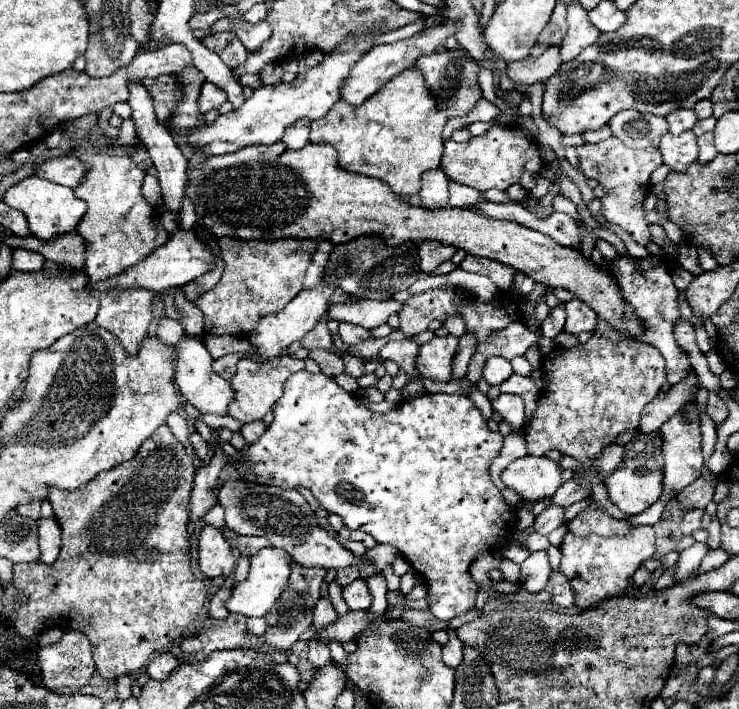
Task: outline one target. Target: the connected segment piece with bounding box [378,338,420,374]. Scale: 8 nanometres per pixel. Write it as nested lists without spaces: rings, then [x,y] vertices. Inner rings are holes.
[[[404,338],[404,340],[390,340],[382,350],[380,350],[380,358],[382,360],[392,360],[400,366],[400,370],[414,374],[414,358],[418,354],[418,344],[412,338]]]

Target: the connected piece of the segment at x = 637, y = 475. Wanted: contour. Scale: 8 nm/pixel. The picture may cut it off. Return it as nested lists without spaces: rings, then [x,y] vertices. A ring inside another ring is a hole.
[[[656,458],[622,460],[618,470],[604,482],[610,500],[624,514],[642,514],[662,494],[664,472]]]

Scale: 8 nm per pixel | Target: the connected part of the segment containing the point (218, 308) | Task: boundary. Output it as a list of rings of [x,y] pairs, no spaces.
[[[226,236],[218,238],[218,246],[224,260],[224,274],[212,290],[200,294],[192,304],[204,314],[206,334],[246,336],[262,316],[280,312],[302,290],[318,242],[296,239],[246,242]]]

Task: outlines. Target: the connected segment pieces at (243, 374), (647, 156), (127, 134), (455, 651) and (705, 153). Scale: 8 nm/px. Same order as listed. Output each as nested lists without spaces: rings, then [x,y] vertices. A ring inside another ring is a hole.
[[[278,356],[278,358],[274,358],[274,362],[258,362],[258,360],[242,358],[238,362],[234,378],[230,380],[232,390],[234,390],[234,400],[228,406],[228,414],[242,422],[262,420],[264,414],[270,412],[272,404],[282,396],[284,380],[302,368],[304,368],[304,362],[298,358],[292,358],[292,356]]]
[[[608,138],[600,144],[580,146],[580,164],[586,178],[596,178],[608,190],[608,194],[600,199],[602,216],[609,223],[622,226],[638,244],[646,246],[650,242],[650,230],[644,218],[643,202],[650,190],[650,174],[662,164],[660,150],[630,150],[618,138]]]
[[[130,118],[124,120],[124,124],[118,132],[118,140],[122,142],[122,146],[128,146],[128,148],[132,148],[136,144],[136,130],[134,130],[134,124]]]
[[[450,630],[448,634],[450,634],[450,640],[442,648],[442,660],[444,660],[446,666],[458,668],[460,662],[462,662],[462,658],[464,658],[464,644],[454,636],[454,630]]]
[[[706,132],[706,134],[698,136],[698,148],[700,148],[698,162],[710,162],[710,160],[714,160],[714,156],[718,154],[716,146],[714,146],[714,132]]]

